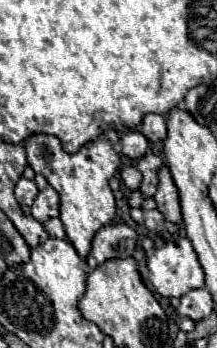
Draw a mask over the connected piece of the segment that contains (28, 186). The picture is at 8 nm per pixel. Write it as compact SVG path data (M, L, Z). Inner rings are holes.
M22 177L22 179L16 183L16 199L18 199L20 205L32 205L36 195L38 195L38 187L36 187L34 181Z

